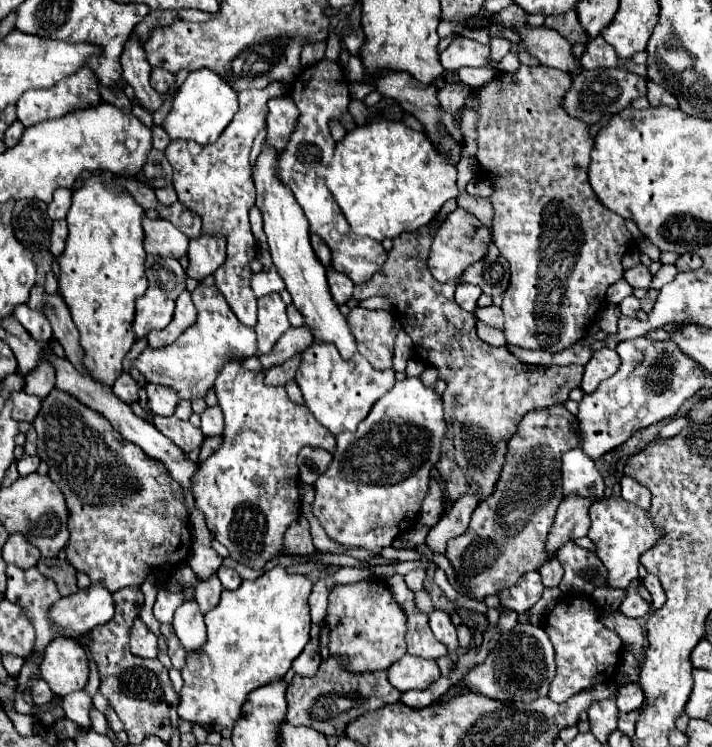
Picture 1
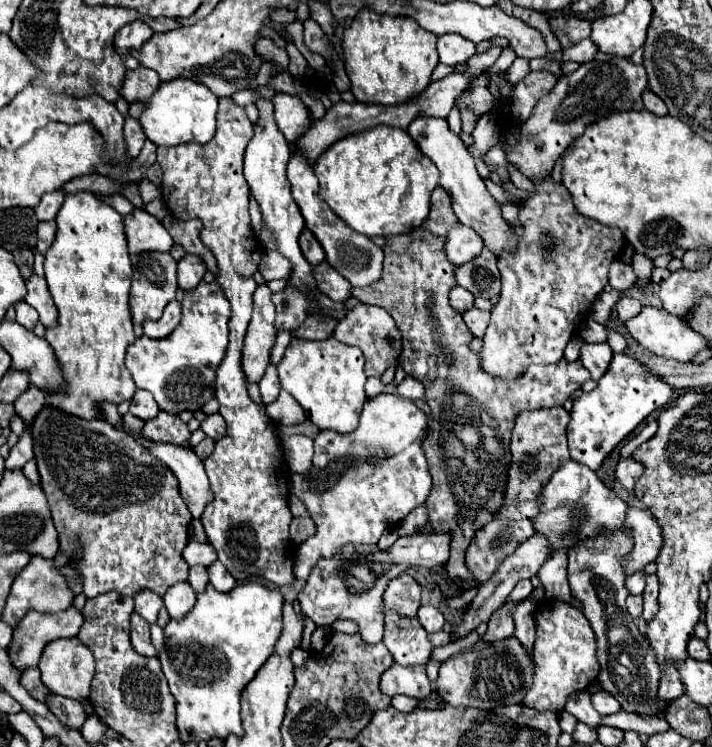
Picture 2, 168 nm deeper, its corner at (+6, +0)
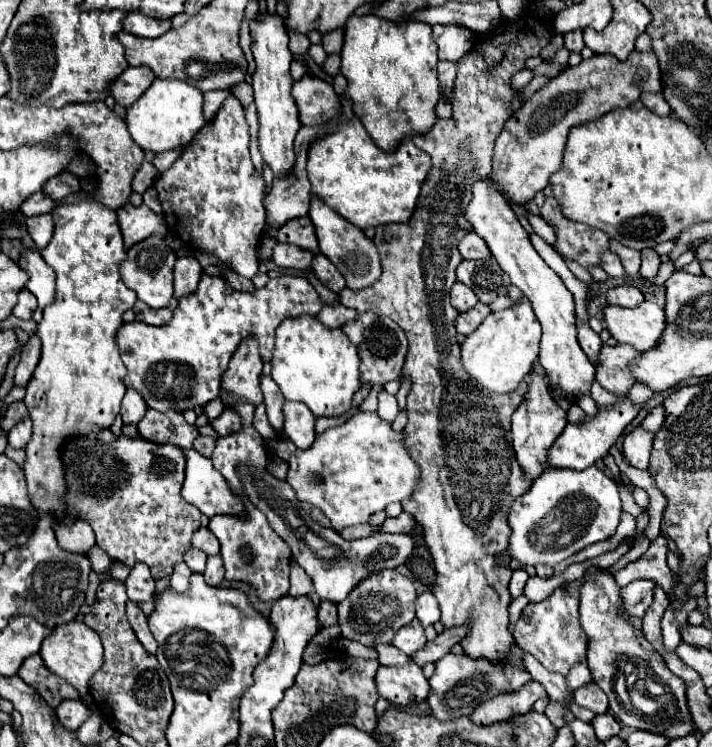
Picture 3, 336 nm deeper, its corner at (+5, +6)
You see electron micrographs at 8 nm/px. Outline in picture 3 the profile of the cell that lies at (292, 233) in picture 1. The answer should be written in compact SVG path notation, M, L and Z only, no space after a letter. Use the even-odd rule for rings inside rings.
M266 15L262 19L254 17L250 21L250 33L252 33L252 55L256 61L256 71L252 75L252 87L254 87L254 101L258 107L258 119L260 119L260 151L264 157L264 163L272 167L276 175L286 175L294 167L294 137L302 123L298 121L298 109L296 101L290 93L292 89L292 75L290 75L290 63L292 53L288 49L288 33L284 27L284 21L278 15Z

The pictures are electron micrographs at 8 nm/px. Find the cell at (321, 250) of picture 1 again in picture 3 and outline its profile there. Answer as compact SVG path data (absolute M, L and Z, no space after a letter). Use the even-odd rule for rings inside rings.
M310 217L290 219L288 223L284 223L278 229L276 237L278 237L278 243L292 243L292 245L298 245L302 249L318 251L318 241L316 241L314 225L312 225Z

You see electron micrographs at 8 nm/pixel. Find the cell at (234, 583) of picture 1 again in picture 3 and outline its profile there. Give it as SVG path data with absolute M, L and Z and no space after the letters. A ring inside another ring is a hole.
M218 555L216 557L208 557L204 577L206 577L208 585L214 585L214 587L218 587L224 581L224 565L222 565L222 559Z

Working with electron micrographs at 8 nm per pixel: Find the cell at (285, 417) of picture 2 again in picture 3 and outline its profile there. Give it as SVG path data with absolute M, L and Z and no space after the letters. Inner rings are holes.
M298 401L284 403L284 417L286 417L284 435L292 439L298 449L308 449L316 437L314 433L316 417L310 413L310 409L306 409L306 405Z

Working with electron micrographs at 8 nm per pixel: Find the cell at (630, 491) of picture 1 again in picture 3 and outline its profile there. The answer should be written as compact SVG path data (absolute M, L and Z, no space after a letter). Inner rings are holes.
M636 427L634 431L630 431L624 437L622 453L624 453L626 461L632 467L636 467L636 469L646 469L648 467L648 459L650 459L654 437L656 437L656 433L650 433L650 431L642 429L642 427Z

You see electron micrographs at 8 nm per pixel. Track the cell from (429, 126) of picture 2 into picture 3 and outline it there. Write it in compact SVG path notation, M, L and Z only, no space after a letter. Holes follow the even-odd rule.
M476 181L472 193L474 197L466 207L466 219L474 225L474 231L488 243L492 257L498 261L502 271L508 273L510 281L516 287L520 287L532 303L534 315L542 325L538 361L546 369L546 375L552 385L552 393L576 405L582 395L590 395L590 385L594 383L596 369L594 365L590 365L590 359L582 353L576 339L576 313L574 313L572 293L566 289L562 279L536 253L518 217L514 215L510 205L492 189L490 181Z

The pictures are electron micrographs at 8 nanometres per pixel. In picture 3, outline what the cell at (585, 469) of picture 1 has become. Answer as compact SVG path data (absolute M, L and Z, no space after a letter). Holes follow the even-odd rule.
M594 465L584 471L548 469L510 507L510 557L522 565L554 567L580 549L610 539L620 523L620 513L622 505L616 483Z

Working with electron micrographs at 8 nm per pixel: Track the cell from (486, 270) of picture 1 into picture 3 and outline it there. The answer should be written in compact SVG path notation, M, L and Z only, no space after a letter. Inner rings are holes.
M494 257L482 261L462 261L456 273L458 281L468 285L476 293L480 303L486 305L492 303L496 297L506 295L510 287L510 279L506 277L506 273L502 273Z

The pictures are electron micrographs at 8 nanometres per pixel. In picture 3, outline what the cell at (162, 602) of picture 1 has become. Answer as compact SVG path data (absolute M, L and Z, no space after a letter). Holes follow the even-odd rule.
M136 563L130 569L130 575L126 579L126 593L130 601L152 601L154 595L154 579L150 575L148 565Z

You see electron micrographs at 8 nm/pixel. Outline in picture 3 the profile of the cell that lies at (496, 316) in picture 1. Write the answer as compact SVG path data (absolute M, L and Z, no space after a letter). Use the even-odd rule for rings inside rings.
M478 303L470 311L458 315L458 319L456 319L456 331L460 335L470 335L488 315L490 315L490 307L484 305L484 303Z

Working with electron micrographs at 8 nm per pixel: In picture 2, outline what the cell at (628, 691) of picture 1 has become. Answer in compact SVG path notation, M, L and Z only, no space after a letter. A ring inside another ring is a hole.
M599 691L599 693L591 695L591 701L593 701L593 707L601 715L611 715L611 713L617 713L621 709L619 701L611 693L607 693L607 691Z

